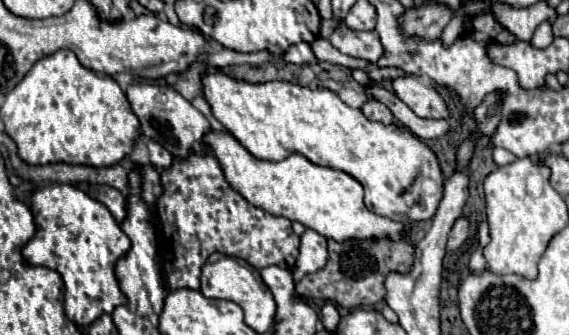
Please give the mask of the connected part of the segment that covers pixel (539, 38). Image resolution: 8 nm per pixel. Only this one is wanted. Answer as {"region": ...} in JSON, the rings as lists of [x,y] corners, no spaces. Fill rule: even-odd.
{"region":[[[543,22],[543,24],[535,30],[535,34],[533,34],[533,38],[529,40],[529,44],[531,44],[533,48],[545,48],[545,32],[549,32],[549,28],[551,28],[551,24],[549,24],[549,22]]]}

